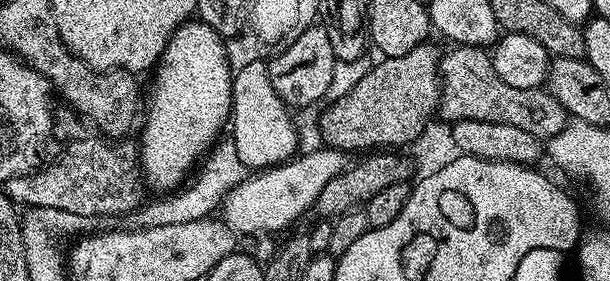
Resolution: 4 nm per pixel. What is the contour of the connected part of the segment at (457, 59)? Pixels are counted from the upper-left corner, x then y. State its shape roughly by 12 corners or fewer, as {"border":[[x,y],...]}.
{"border":[[485,48],[440,57],[439,118],[515,125],[541,141],[569,123],[544,87],[514,89]]}

